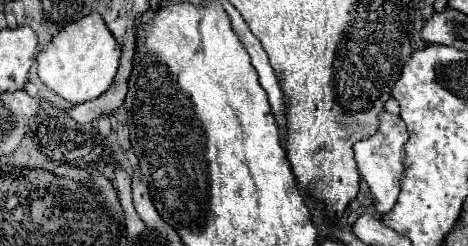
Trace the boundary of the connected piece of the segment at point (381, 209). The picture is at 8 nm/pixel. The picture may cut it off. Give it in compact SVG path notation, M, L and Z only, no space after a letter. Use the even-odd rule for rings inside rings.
M388 112L380 114L380 130L366 138L366 140L358 140L354 144L354 158L358 164L358 172L360 176L368 182L372 198L374 198L374 206L378 214L388 214L398 198L400 192L400 182L404 178L404 144L408 142L408 134L406 134L406 126L398 116L392 116Z

